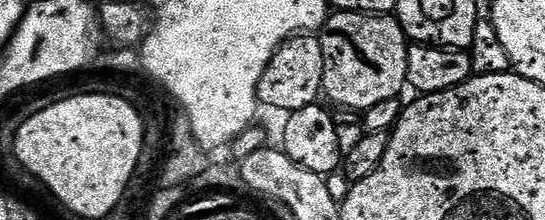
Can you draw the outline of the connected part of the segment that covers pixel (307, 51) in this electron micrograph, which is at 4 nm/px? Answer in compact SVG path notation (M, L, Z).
M312 33L297 34L280 45L262 73L256 88L257 102L264 108L278 109L282 113L301 110L315 104L323 94L325 60L319 36Z

